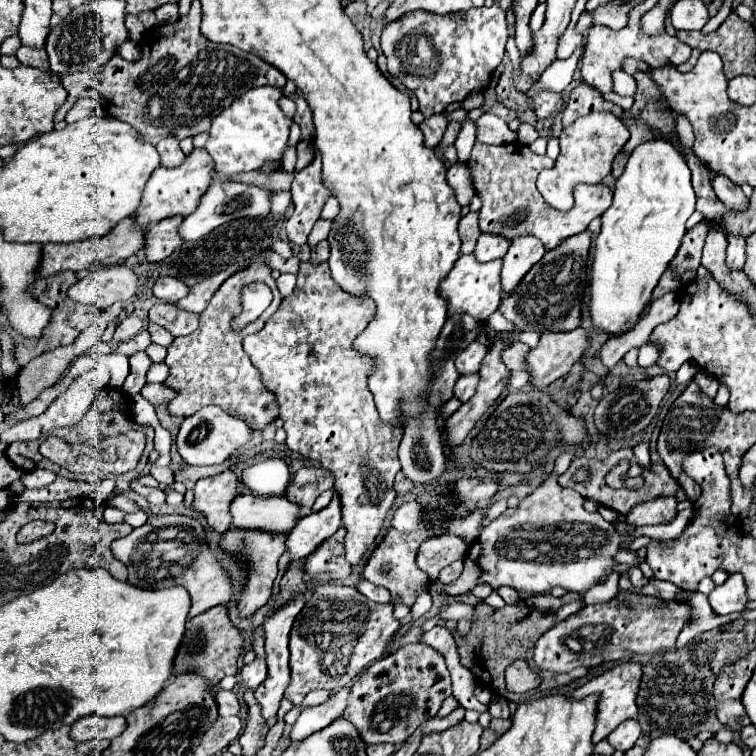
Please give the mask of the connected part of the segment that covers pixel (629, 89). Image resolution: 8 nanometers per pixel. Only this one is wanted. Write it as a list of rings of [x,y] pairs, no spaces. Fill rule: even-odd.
[[[615,71],[613,73],[613,91],[617,91],[619,95],[629,95],[635,97],[637,91],[637,83],[633,81],[633,75],[627,75],[625,71]]]

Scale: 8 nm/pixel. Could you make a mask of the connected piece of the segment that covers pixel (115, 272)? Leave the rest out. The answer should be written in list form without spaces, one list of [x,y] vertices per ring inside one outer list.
[[[113,265],[111,269],[93,269],[87,277],[79,279],[67,295],[75,301],[105,309],[117,301],[129,301],[135,289],[135,273],[123,265]]]

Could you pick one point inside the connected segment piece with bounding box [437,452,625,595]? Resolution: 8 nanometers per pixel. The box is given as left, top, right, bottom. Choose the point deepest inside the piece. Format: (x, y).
(581, 546)

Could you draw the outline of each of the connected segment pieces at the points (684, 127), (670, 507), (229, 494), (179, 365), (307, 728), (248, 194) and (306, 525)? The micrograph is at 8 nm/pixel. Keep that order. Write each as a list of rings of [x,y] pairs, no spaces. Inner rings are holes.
[[[675,113],[675,123],[682,148],[692,151],[695,135],[693,132],[693,127],[691,127],[691,123],[689,123],[689,119],[687,119],[685,115]]]
[[[659,497],[655,501],[647,501],[643,505],[633,507],[627,515],[627,523],[641,525],[661,525],[671,523],[677,517],[677,499],[675,497]]]
[[[227,469],[215,477],[199,479],[195,485],[195,509],[205,515],[209,527],[223,533],[231,527],[231,499],[239,493],[239,477]]]
[[[263,259],[249,263],[247,267],[243,267],[243,271],[237,271],[237,275],[231,275],[229,279],[223,281],[219,291],[215,291],[215,295],[211,297],[211,303],[207,305],[207,309],[201,313],[199,329],[187,337],[175,339],[167,347],[165,365],[169,367],[171,373],[165,381],[165,385],[177,391],[177,397],[167,407],[171,415],[189,417],[189,415],[197,413],[201,407],[219,405],[229,415],[243,419],[253,429],[265,429],[265,425],[277,417],[279,403],[277,403],[275,395],[271,395],[271,391],[265,389],[265,385],[259,377],[259,371],[253,367],[249,355],[243,351],[241,341],[243,341],[243,337],[257,333],[259,329],[265,327],[265,323],[273,315],[273,311],[279,309],[281,299],[283,297],[279,295],[279,291],[275,287],[275,279],[271,277],[271,267],[267,267],[267,263],[263,263]],[[253,281],[263,281],[271,289],[273,303],[263,311],[263,315],[257,321],[251,321],[241,331],[235,331],[231,327],[231,321],[242,311],[241,291],[245,285],[249,285]]]
[[[347,685],[347,687],[339,689],[337,693],[333,693],[327,703],[303,709],[303,713],[299,715],[297,723],[293,725],[291,739],[299,741],[299,739],[305,739],[311,733],[327,727],[327,723],[331,723],[333,719],[337,719],[345,711],[345,707],[347,707],[347,695],[349,693],[351,693],[351,685]]]
[[[213,181],[205,195],[201,197],[199,207],[185,217],[183,225],[179,227],[179,233],[185,241],[197,241],[205,235],[209,235],[213,229],[217,229],[223,223],[229,223],[239,217],[265,217],[271,213],[271,195],[273,191],[267,191],[265,187],[245,185],[239,181]]]
[[[333,493],[331,503],[323,507],[323,511],[309,513],[307,517],[303,517],[287,537],[291,559],[305,559],[317,549],[319,543],[331,537],[339,527],[341,527],[341,503],[339,495]]]

